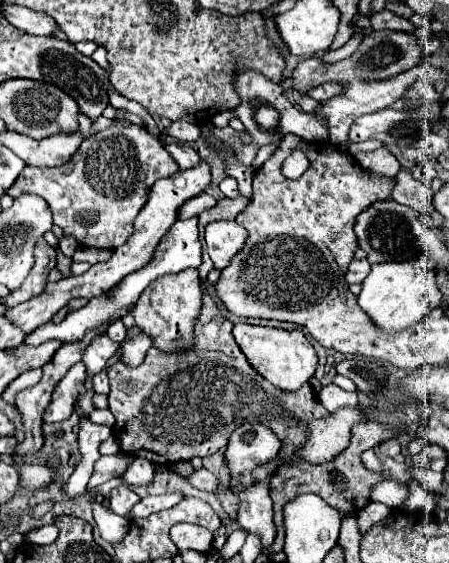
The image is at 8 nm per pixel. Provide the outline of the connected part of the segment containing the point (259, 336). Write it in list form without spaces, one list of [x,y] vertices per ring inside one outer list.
[[[235,324],[233,338],[241,352],[245,354],[247,362],[267,378],[273,386],[281,390],[297,390],[315,374],[317,368],[317,354],[303,332],[299,330],[277,330],[277,328],[263,328],[263,326],[251,326],[251,324]]]

